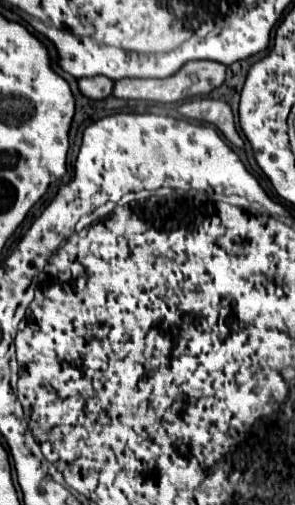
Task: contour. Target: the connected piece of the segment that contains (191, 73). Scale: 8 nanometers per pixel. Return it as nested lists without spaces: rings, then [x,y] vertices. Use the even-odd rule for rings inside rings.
[[[187,61],[175,75],[165,79],[119,79],[115,83],[113,95],[119,99],[145,99],[145,101],[157,101],[157,103],[173,103],[195,95],[207,95],[211,89],[219,87],[225,81],[227,67],[217,61]]]

